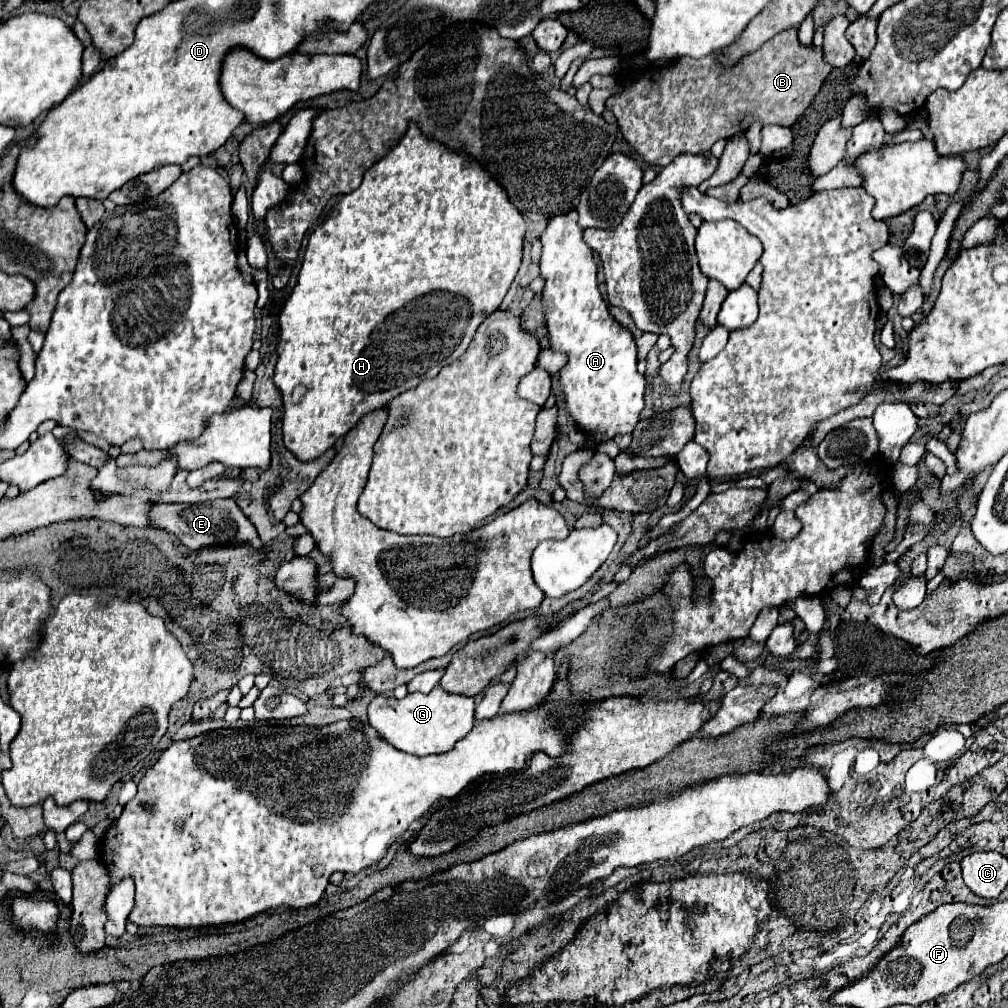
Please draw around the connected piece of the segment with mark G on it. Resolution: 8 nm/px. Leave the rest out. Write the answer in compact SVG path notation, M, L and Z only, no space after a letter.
M437 686L429 694L407 694L403 700L397 700L393 696L375 696L369 704L369 724L381 738L385 738L401 752L415 756L441 754L445 750L451 750L457 740L473 730L475 706L475 698L449 694L441 690L441 686Z

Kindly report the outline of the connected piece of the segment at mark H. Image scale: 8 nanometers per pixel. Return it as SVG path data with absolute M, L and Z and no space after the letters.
M409 122L409 128L405 136L399 140L399 144L393 150L389 150L385 158L375 162L371 170L365 172L361 186L345 194L333 206L331 214L323 220L323 224L313 230L299 272L299 280L279 316L281 324L279 360L275 366L273 382L283 394L283 408L285 408L283 442L287 450L293 452L303 462L315 460L319 454L337 444L341 436L345 436L351 428L355 428L365 414L383 408L395 396L411 390L421 380L435 378L443 366L461 358L469 342L473 340L479 324L499 308L509 286L513 284L523 258L523 238L525 238L525 220L521 212L513 208L509 196L491 178L491 174L485 168L481 168L481 164L473 156L465 154L463 148L453 150L437 140L431 140L419 130L415 122Z

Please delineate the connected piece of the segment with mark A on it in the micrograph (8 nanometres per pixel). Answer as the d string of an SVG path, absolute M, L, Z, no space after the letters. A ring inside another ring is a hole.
M577 212L551 218L541 236L541 244L541 278L545 278L541 306L547 322L549 350L567 354L567 364L559 370L565 410L593 444L629 434L645 408L647 380L637 372L637 346L631 332L607 312L597 284L593 250L583 242Z

